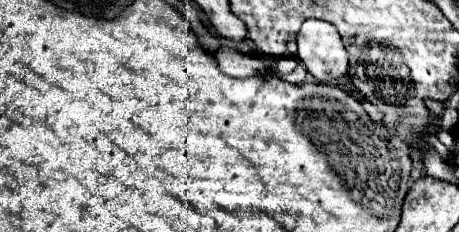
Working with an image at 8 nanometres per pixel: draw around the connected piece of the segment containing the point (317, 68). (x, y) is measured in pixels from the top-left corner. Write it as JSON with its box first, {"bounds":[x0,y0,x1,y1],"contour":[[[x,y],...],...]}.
{"bounds":[298,19,348,83],"contour":[[[306,19],[298,31],[298,57],[310,75],[322,83],[335,83],[348,74],[348,53],[328,21]]]}

